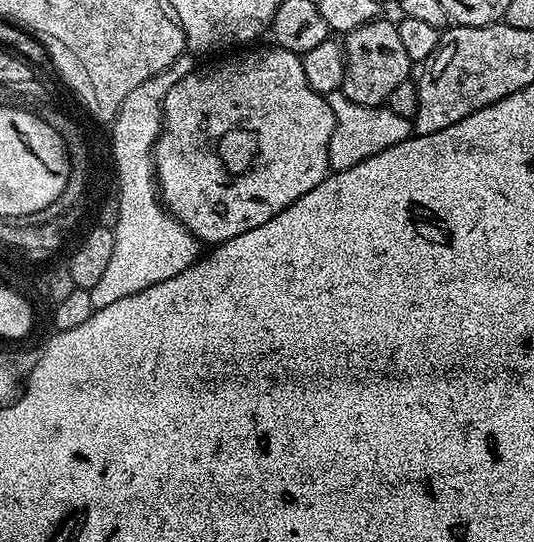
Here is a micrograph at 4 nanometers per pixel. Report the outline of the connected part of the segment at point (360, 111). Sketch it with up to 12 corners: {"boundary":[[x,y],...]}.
{"boundary":[[326,96],[335,128],[328,168],[353,169],[410,139],[412,120]]}

